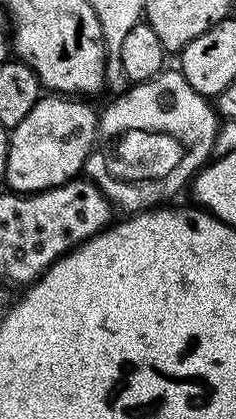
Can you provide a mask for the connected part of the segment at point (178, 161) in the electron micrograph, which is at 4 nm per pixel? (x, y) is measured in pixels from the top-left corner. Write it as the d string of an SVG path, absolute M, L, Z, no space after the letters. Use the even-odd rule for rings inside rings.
M167 68L150 81L131 84L130 89L115 96L114 101L100 113L100 144L90 152L86 161L85 176L100 187L111 203L127 214L133 215L161 206L182 188L191 184L192 178L211 160L214 140L218 137L220 118L207 98L201 97L184 79L177 68Z

